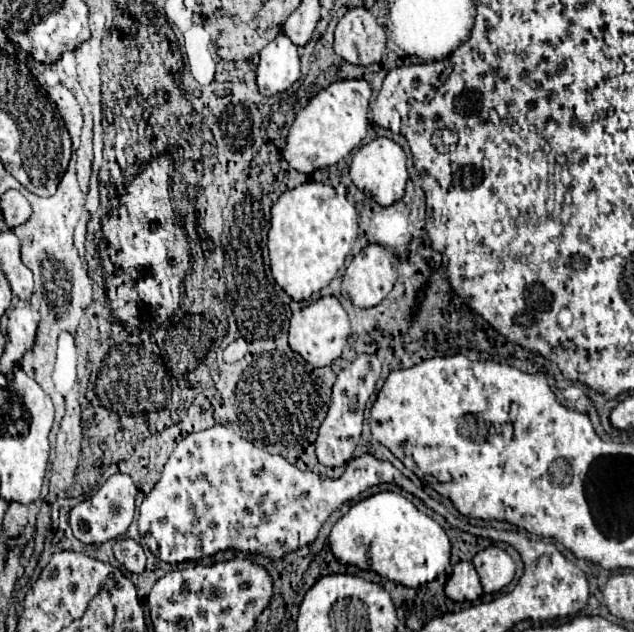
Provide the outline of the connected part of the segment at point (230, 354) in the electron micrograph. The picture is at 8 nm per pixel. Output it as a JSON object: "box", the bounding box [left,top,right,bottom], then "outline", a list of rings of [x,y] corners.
{"box":[223,337,247,363],"outline":[[[240,337],[227,345],[227,349],[223,351],[223,361],[227,361],[227,363],[239,361],[245,357],[245,353],[247,353],[247,343],[243,337]]]}

